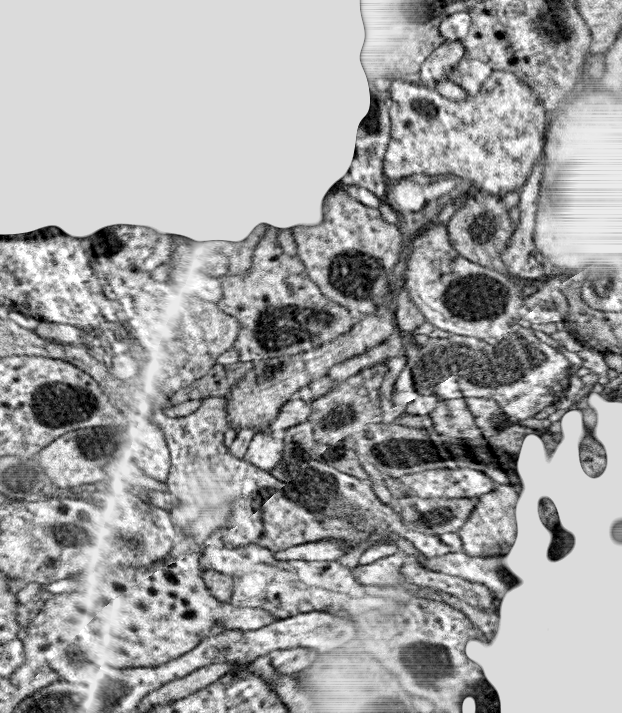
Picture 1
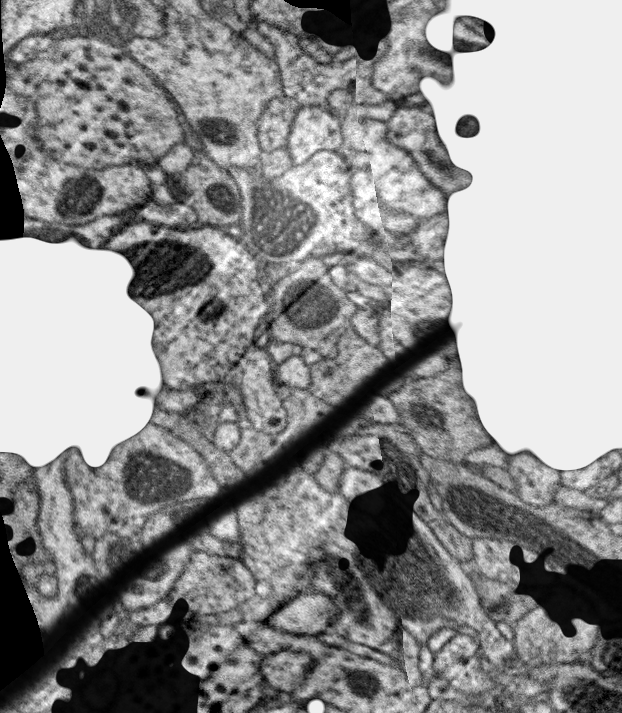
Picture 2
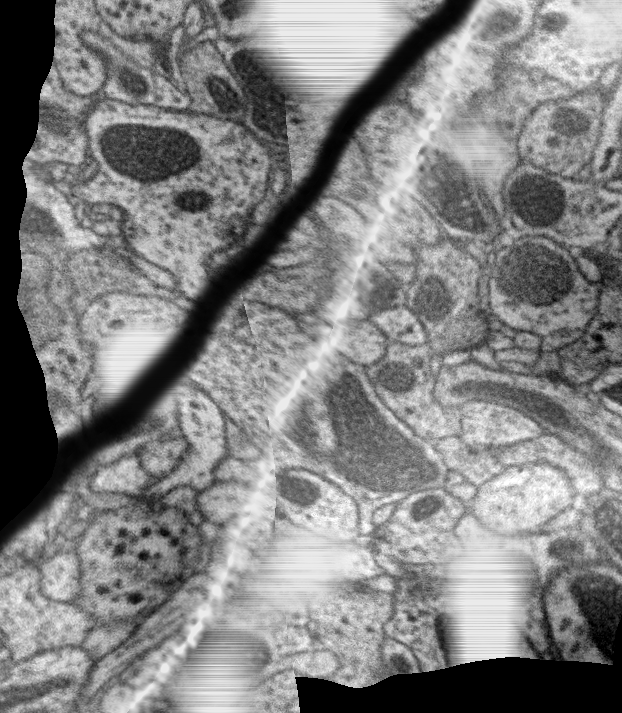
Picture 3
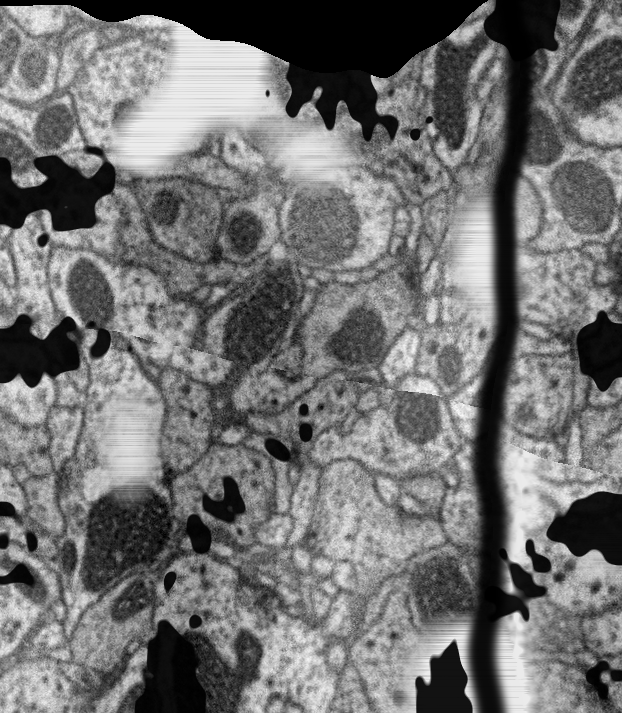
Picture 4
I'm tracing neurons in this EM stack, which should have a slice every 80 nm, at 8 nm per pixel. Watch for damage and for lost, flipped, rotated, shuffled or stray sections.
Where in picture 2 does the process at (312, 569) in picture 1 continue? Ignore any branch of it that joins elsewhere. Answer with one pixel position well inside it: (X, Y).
(367, 691)

